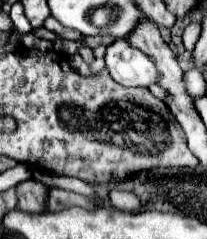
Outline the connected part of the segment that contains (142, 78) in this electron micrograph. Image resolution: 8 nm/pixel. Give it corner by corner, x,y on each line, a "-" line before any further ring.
116,40
108,46
106,66
112,78
122,86
150,86
158,82
158,70
152,60
126,40

